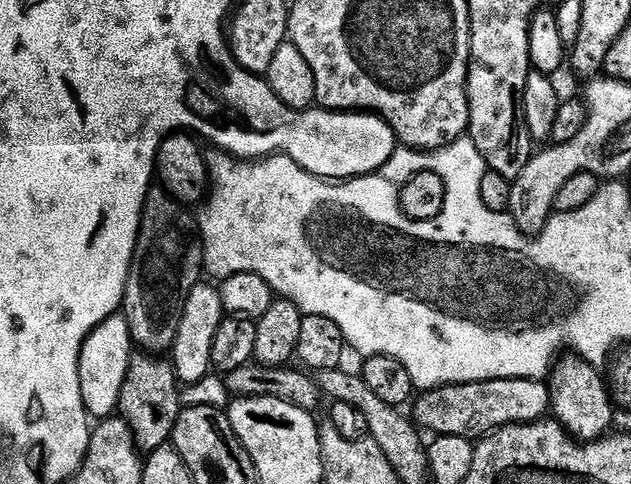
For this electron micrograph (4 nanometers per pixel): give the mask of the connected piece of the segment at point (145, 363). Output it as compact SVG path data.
M143 350L137 351L132 357L130 366L126 370L126 382L122 382L120 395L119 415L124 417L126 423L136 439L136 446L141 453L147 454L158 450L158 446L169 443L172 431L178 422L182 411L182 388L176 378L176 369L168 358L161 358L156 354L149 354Z

